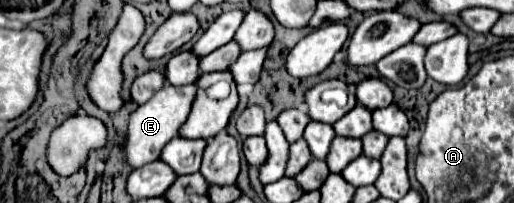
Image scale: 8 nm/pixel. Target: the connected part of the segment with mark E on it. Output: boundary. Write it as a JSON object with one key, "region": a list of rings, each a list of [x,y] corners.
{"region":[[[164,85],[160,91],[156,91],[156,95],[152,95],[150,101],[146,101],[144,105],[138,105],[138,109],[134,109],[130,113],[122,153],[124,153],[126,163],[132,169],[156,161],[160,155],[160,147],[164,147],[164,143],[168,143],[168,139],[176,137],[180,123],[184,123],[184,119],[188,117],[188,111],[192,105],[192,95],[196,95],[196,85],[182,85],[182,87]]]}

